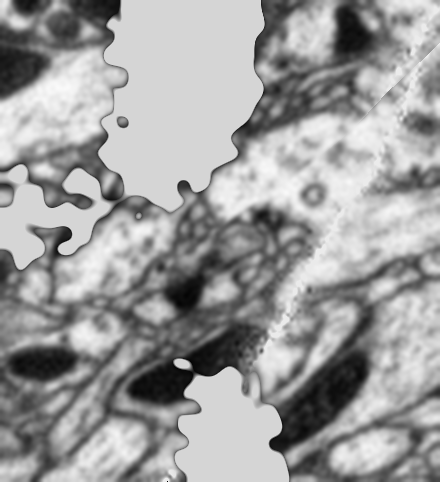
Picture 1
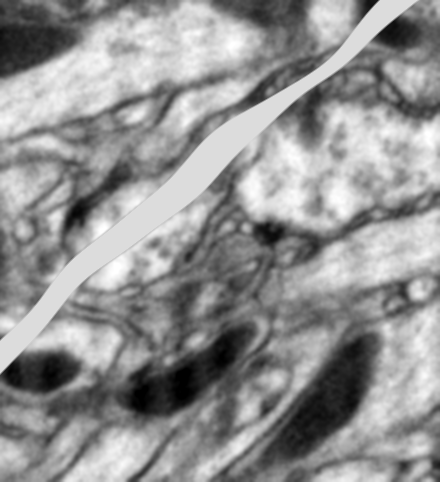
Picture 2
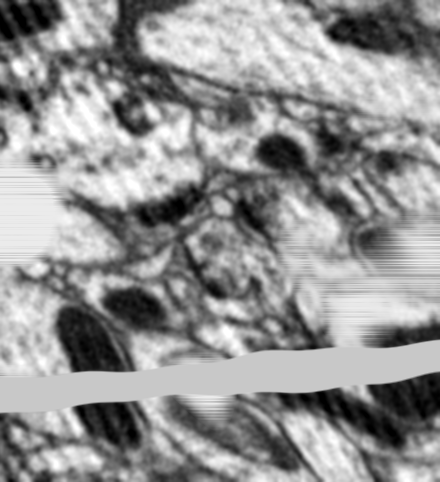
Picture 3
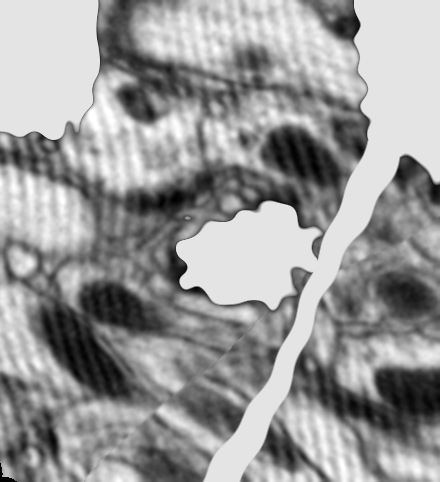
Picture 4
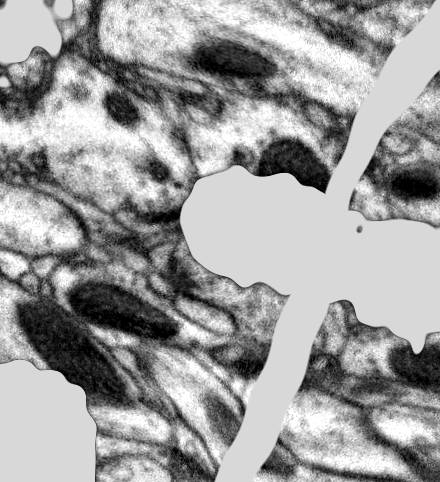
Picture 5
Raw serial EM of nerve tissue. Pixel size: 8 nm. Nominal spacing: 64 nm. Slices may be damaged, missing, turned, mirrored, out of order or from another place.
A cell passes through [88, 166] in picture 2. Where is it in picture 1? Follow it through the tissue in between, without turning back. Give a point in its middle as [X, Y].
[329, 28]

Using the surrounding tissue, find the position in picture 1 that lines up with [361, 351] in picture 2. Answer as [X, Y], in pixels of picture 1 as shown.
[373, 324]

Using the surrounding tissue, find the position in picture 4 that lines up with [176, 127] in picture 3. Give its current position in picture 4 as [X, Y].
[184, 119]

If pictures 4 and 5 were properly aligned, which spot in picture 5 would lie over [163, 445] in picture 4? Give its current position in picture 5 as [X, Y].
[184, 448]

